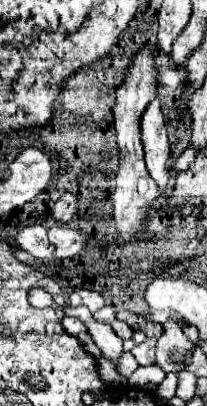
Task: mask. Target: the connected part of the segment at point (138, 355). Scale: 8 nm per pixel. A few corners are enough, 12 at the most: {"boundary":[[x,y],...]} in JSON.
{"boundary":[[155,338],[131,350],[139,366],[155,364]]}

